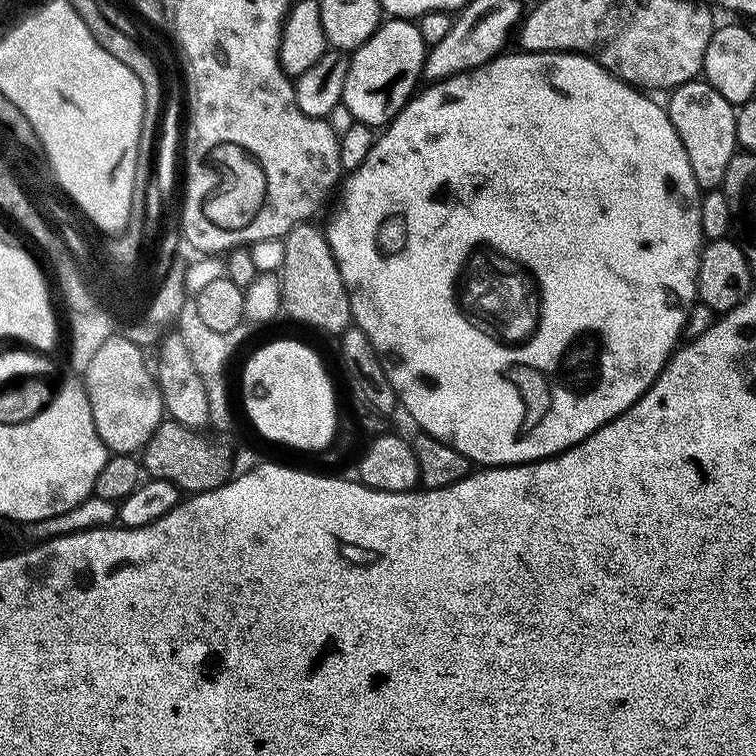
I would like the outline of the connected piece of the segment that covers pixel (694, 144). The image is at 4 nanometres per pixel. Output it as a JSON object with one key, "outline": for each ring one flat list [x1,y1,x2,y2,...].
{"outline":[[699,80,683,84,670,96,668,113,672,125,686,146,691,168,703,191,717,191,725,183,725,176,731,168,732,160,738,152,737,111,707,81]]}

